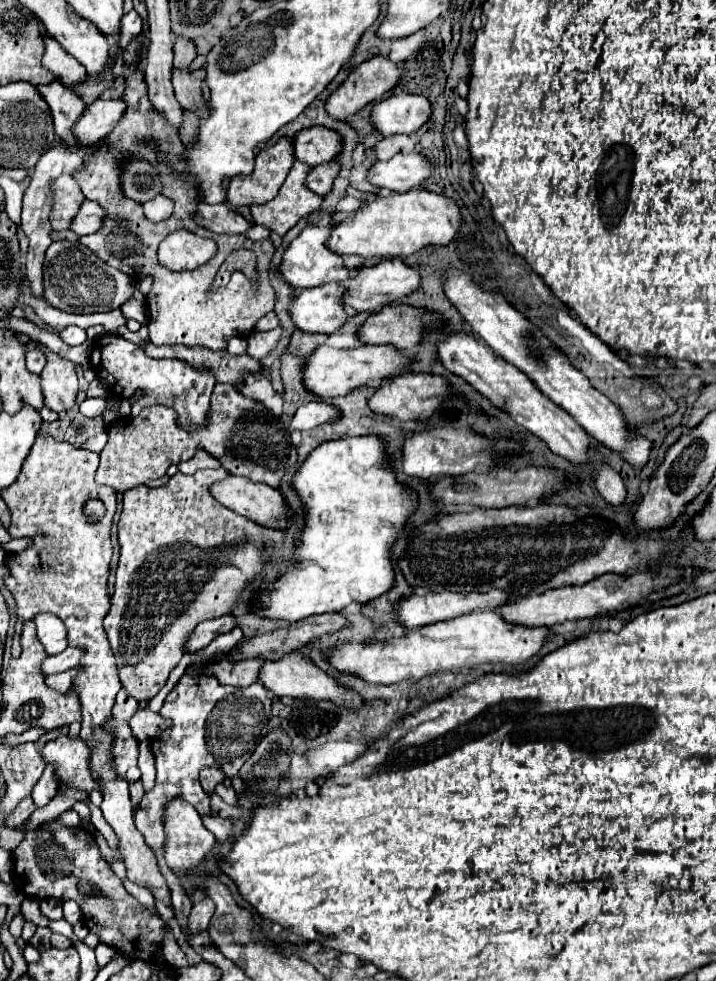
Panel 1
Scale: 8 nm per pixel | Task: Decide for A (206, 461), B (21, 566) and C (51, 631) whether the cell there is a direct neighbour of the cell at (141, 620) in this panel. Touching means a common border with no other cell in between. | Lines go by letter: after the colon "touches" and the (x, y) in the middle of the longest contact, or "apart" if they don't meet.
A: touches (198, 470)
B: touches (109, 643)
C: apart

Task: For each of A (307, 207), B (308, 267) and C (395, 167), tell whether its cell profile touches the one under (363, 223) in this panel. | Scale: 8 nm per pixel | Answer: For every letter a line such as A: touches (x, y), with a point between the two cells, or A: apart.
A: apart
B: touches (329, 247)
C: touches (408, 189)

